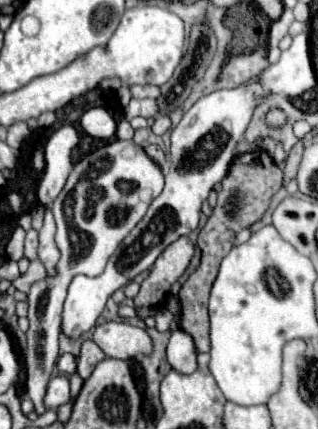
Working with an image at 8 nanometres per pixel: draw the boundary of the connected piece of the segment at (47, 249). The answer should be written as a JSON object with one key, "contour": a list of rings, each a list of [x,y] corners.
{"contour":[[[46,209],[46,215],[44,215],[44,225],[42,229],[38,231],[40,235],[40,249],[38,249],[38,257],[42,259],[42,263],[46,265],[48,273],[54,275],[56,273],[56,263],[58,263],[58,257],[60,257],[60,251],[54,243],[54,233],[56,233],[56,223],[54,223],[54,217],[50,215],[50,209]]]}

